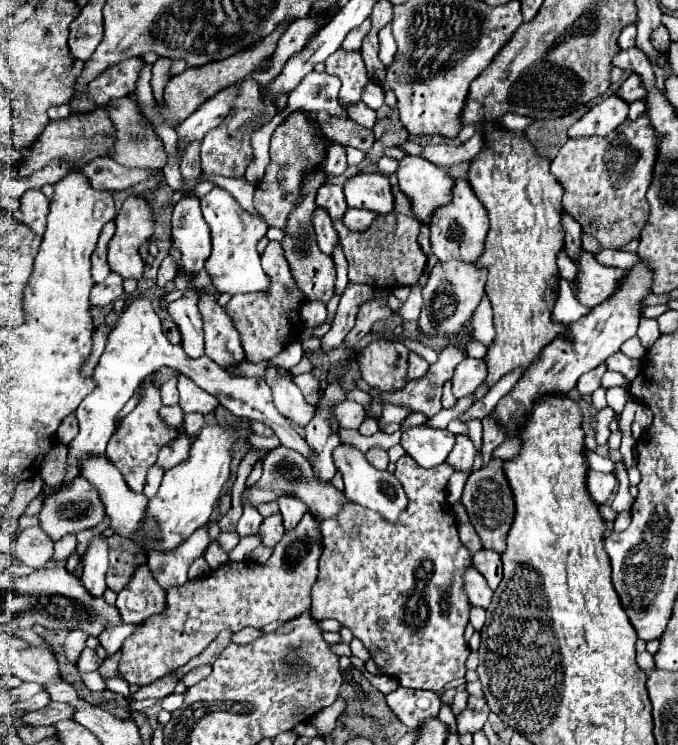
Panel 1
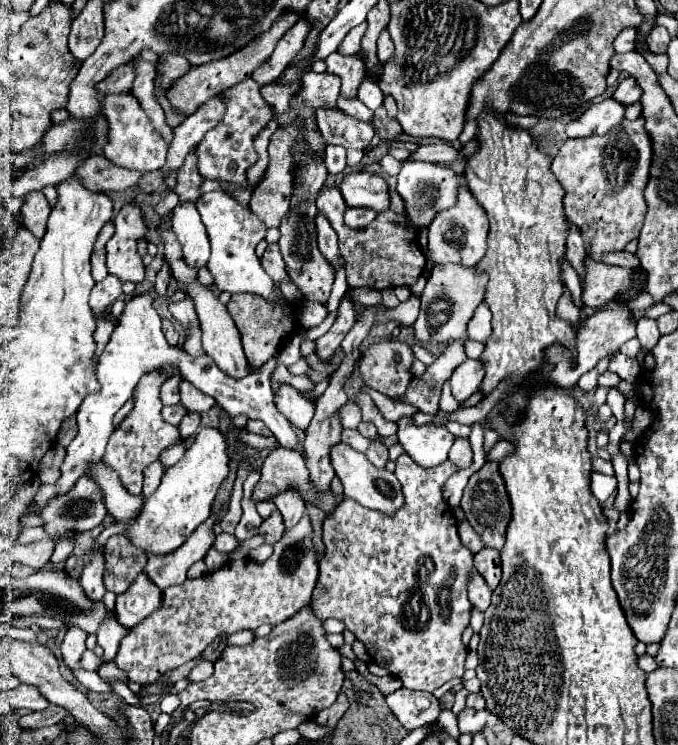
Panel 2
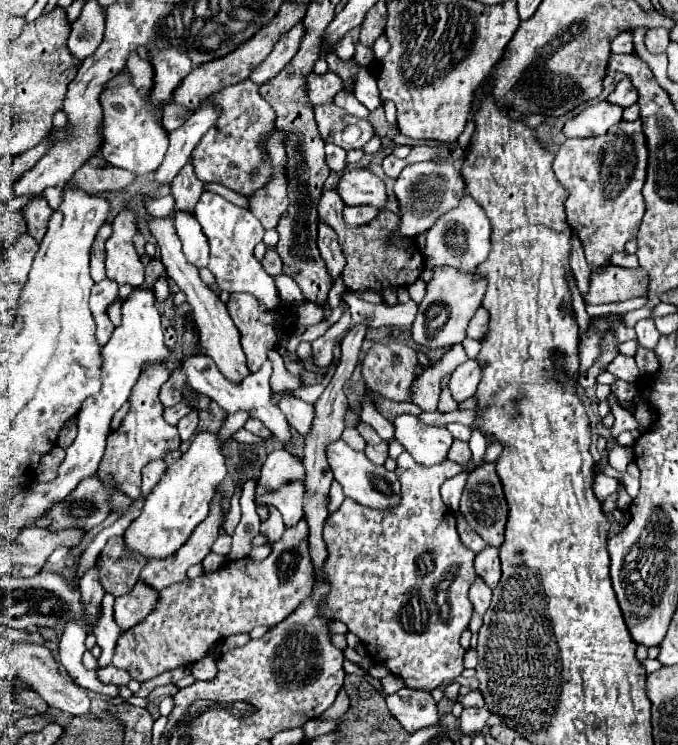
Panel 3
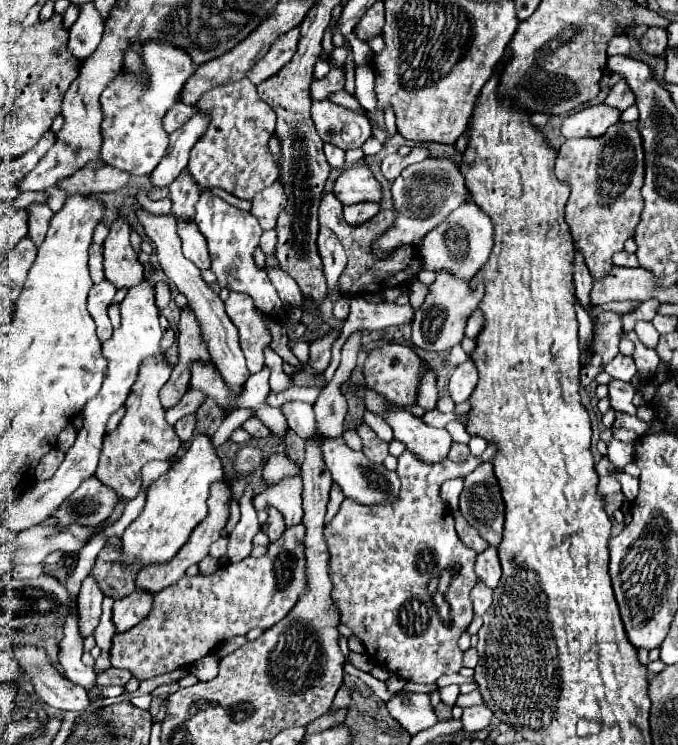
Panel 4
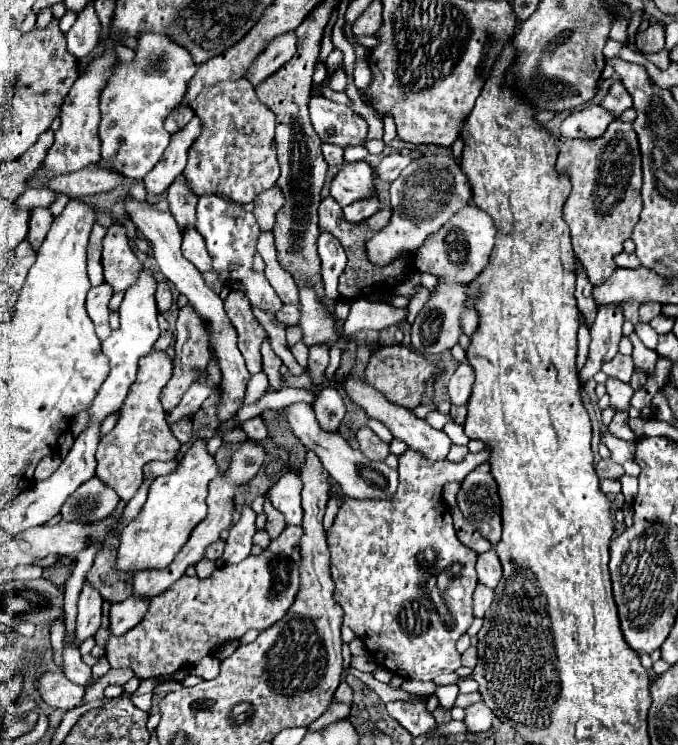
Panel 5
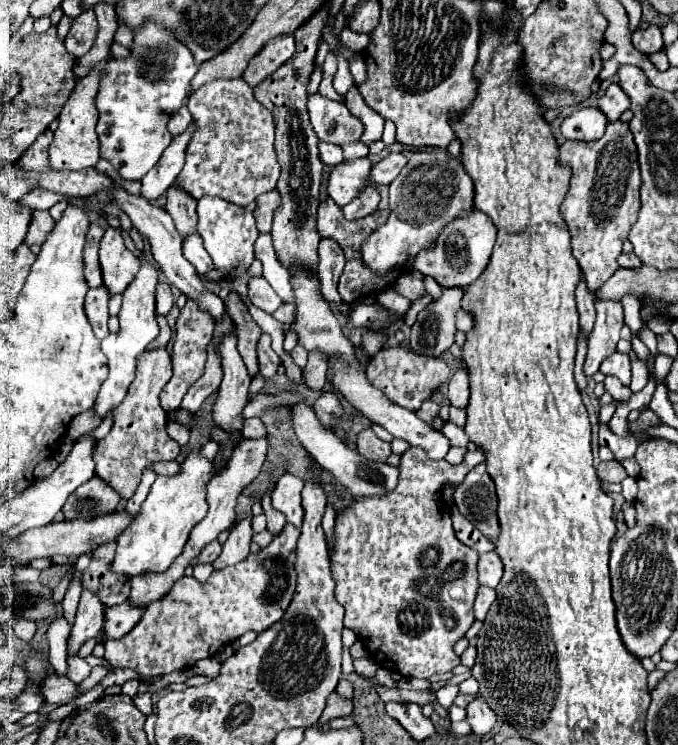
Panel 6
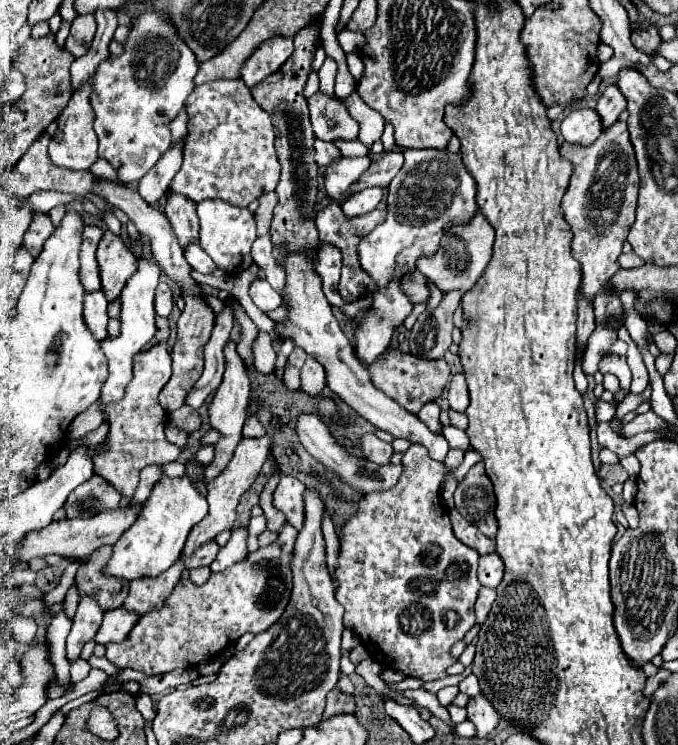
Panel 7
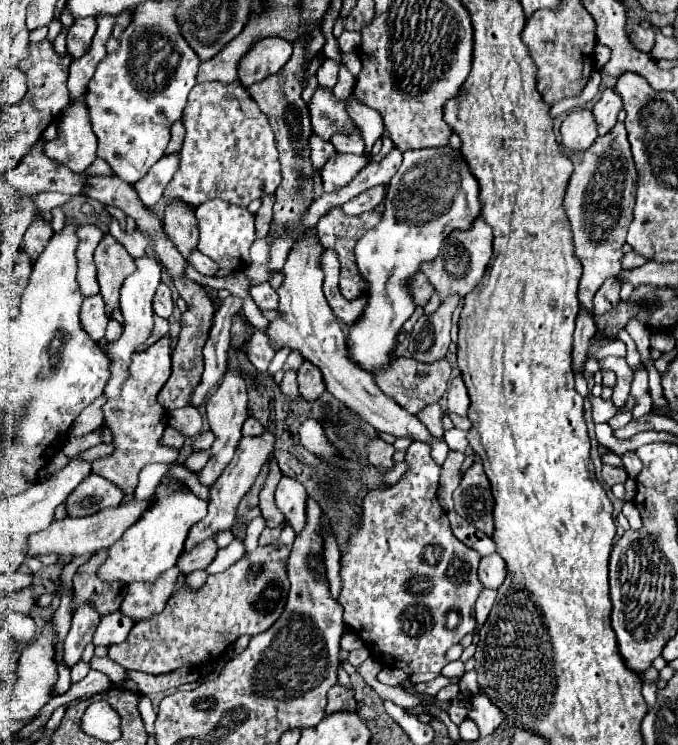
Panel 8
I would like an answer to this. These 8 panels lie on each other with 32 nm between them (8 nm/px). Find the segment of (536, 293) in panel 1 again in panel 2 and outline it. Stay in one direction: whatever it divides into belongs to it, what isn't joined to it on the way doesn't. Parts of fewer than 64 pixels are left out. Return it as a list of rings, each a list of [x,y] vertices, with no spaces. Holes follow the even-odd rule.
[[[484,110],[484,114],[478,118],[478,142],[480,142],[478,152],[468,158],[466,184],[490,218],[488,252],[476,264],[478,272],[484,270],[490,276],[486,286],[486,304],[492,310],[494,334],[488,340],[484,354],[480,358],[486,368],[482,390],[484,394],[490,394],[496,388],[496,384],[508,376],[514,378],[514,384],[520,384],[532,370],[536,370],[542,364],[544,350],[550,344],[560,342],[566,348],[572,348],[574,330],[570,322],[560,320],[554,314],[556,302],[562,294],[558,260],[566,254],[568,230],[566,230],[566,216],[562,208],[564,188],[560,186],[560,182],[554,178],[550,170],[552,158],[538,150],[538,146],[528,136],[528,130],[506,126],[502,116],[496,116],[490,110]]]

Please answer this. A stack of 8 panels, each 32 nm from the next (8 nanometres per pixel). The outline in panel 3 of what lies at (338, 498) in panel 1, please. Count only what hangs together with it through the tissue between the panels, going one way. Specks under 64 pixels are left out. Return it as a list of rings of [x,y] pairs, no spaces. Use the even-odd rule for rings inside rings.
[[[274,450],[268,454],[264,466],[262,466],[262,476],[256,486],[256,496],[264,496],[268,492],[278,490],[284,484],[290,484],[292,480],[304,482],[306,470],[304,464],[298,456],[294,456],[288,450]]]

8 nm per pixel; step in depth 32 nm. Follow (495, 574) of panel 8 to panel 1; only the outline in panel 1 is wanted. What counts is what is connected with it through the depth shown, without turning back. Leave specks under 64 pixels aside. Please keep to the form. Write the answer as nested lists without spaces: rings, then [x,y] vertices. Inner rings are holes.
[[[480,550],[474,554],[474,560],[472,564],[476,566],[478,562],[478,572],[488,580],[488,586],[492,590],[498,588],[500,580],[502,580],[502,560],[500,560],[500,554],[494,552],[494,550]]]

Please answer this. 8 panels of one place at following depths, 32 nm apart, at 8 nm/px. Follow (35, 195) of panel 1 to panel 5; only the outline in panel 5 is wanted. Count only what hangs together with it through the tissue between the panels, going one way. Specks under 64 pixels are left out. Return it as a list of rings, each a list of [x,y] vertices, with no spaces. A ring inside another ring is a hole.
[[[32,208],[30,210],[30,230],[28,230],[28,240],[32,242],[34,250],[40,248],[40,244],[46,238],[46,232],[52,224],[52,212],[48,208]]]

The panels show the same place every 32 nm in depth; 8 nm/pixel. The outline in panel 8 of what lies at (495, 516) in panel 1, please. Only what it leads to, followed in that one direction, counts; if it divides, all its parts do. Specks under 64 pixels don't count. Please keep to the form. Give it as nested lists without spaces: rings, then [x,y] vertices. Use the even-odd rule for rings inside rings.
[[[480,460],[474,462],[474,466],[464,474],[460,486],[454,490],[454,504],[456,512],[486,536],[494,534],[494,498]]]

